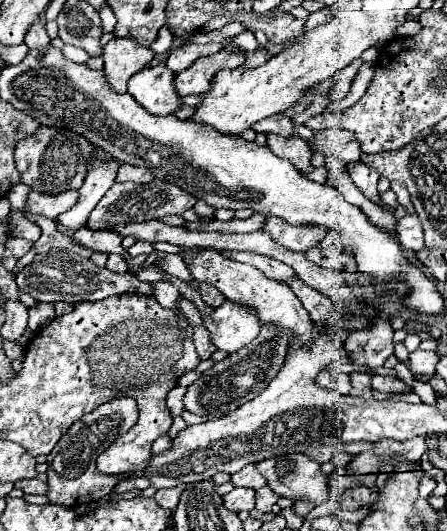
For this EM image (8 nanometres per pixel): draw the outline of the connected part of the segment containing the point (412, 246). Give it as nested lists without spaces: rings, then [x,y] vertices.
[[[404,215],[396,225],[396,237],[408,251],[420,251],[424,247],[422,223],[418,215]]]

